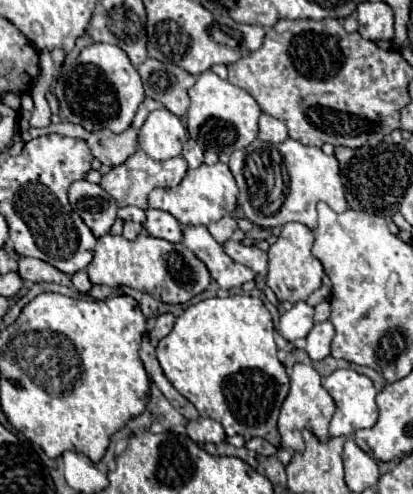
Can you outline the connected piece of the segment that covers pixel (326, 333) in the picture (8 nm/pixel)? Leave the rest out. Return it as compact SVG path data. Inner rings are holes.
M330 322L316 324L306 336L306 352L312 360L322 360L330 354L330 344L334 338L334 326Z

